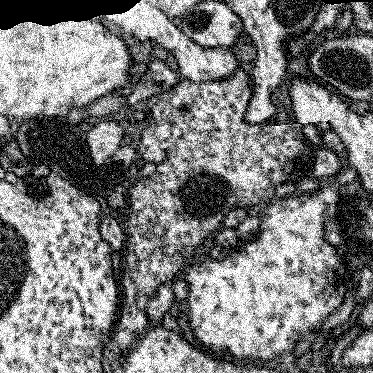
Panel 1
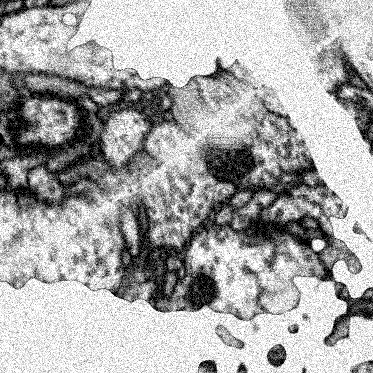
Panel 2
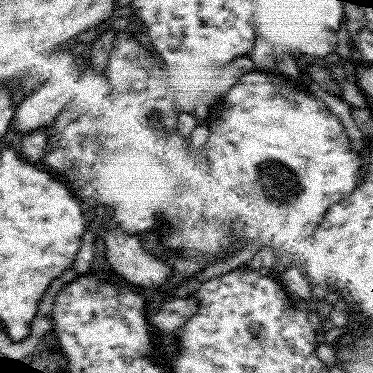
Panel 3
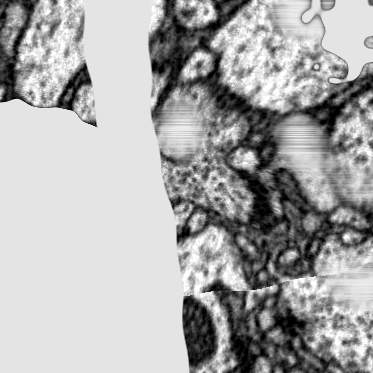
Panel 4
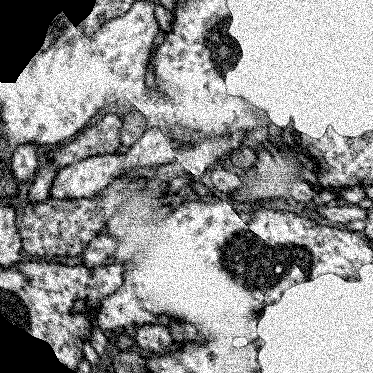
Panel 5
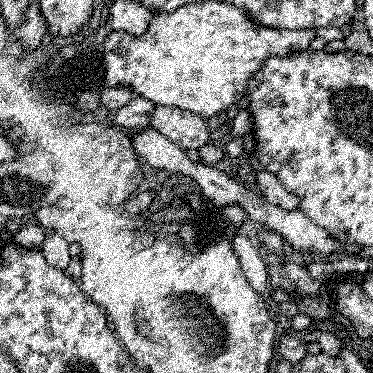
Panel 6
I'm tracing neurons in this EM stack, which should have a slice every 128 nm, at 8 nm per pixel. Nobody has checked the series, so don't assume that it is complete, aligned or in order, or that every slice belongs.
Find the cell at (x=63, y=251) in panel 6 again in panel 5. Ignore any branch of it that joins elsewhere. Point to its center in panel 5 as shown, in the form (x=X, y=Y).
(x=155, y=339)

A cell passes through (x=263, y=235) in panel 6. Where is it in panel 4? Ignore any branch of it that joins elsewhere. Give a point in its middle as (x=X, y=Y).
(x=311, y=222)

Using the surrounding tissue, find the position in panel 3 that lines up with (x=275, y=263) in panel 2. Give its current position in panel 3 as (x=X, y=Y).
(x=246, y=99)

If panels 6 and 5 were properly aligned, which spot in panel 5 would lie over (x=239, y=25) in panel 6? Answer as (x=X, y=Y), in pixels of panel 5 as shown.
(x=74, y=50)

